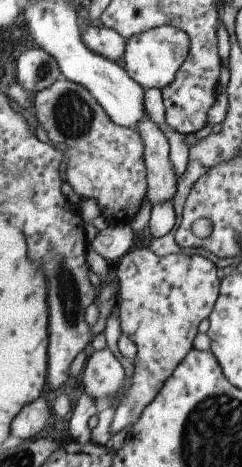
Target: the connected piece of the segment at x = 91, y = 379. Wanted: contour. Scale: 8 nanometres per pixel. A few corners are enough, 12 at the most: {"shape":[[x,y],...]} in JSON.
{"shape":[[110,349],[91,352],[83,389],[94,401],[112,398],[126,371]]}

